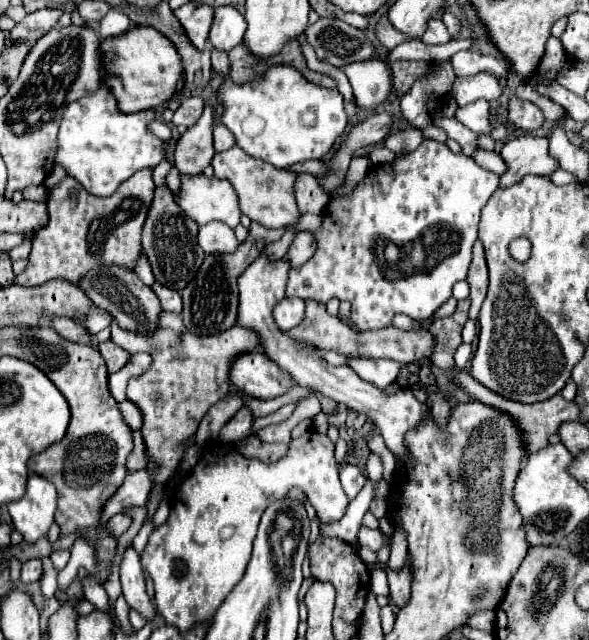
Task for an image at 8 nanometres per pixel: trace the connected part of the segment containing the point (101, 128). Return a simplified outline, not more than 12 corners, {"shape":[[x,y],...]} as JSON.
{"shape":[[103,84],[65,108],[55,164],[93,196],[157,166],[153,110]]}

